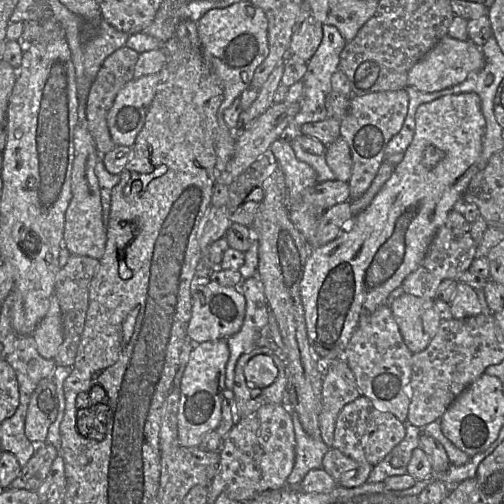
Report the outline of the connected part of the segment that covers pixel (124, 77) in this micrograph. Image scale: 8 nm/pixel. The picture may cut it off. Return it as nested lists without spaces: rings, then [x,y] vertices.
[[[127,46],[117,49],[104,60],[90,88],[88,98],[86,100],[88,129],[93,137],[98,152],[101,155],[108,153],[116,147],[111,139],[107,124],[107,116],[120,89],[126,83],[133,80],[134,69],[138,57],[139,53]]]

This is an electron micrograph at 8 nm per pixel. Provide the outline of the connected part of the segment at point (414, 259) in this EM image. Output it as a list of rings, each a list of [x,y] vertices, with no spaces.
[[[460,93],[445,95],[431,102],[421,104],[415,114],[415,132],[403,159],[395,166],[391,177],[374,197],[370,205],[354,215],[349,225],[332,241],[327,244],[313,247],[305,264],[303,278],[300,283],[300,295],[304,308],[308,341],[311,350],[325,372],[325,368],[338,358],[344,356],[349,341],[358,327],[360,318],[374,312],[379,306],[386,304],[390,293],[401,287],[403,280],[414,272],[422,263],[438,229],[445,223],[448,214],[453,210],[459,198],[463,198],[471,179],[478,173],[478,162],[482,152],[482,141],[485,133],[486,121],[481,110],[481,100],[476,93]]]

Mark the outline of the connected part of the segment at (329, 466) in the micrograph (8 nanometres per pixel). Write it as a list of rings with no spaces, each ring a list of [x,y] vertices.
[[[330,448],[323,458],[323,469],[339,486],[354,488],[367,483],[373,465],[356,461],[335,448]]]

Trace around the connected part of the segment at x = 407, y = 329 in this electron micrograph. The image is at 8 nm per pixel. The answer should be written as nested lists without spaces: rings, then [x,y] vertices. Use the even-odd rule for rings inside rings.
[[[404,293],[393,301],[391,311],[408,349],[413,354],[426,349],[441,323],[434,299]]]

